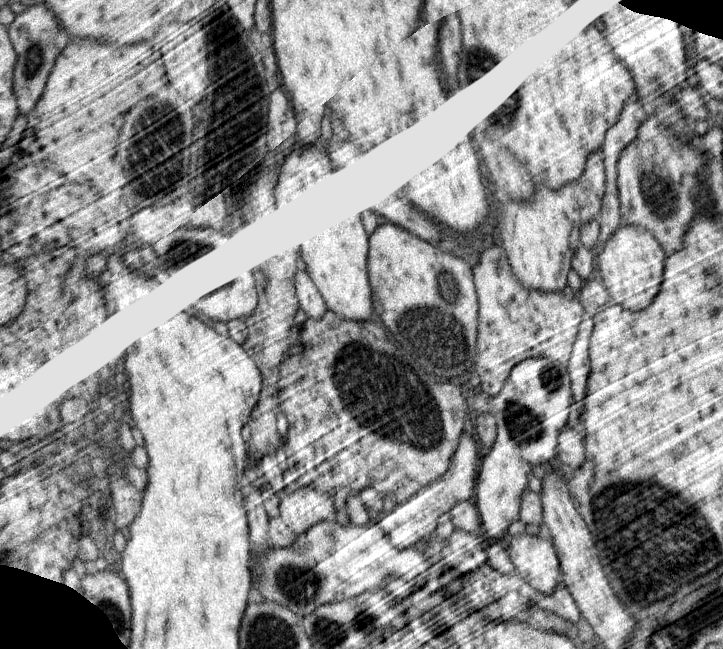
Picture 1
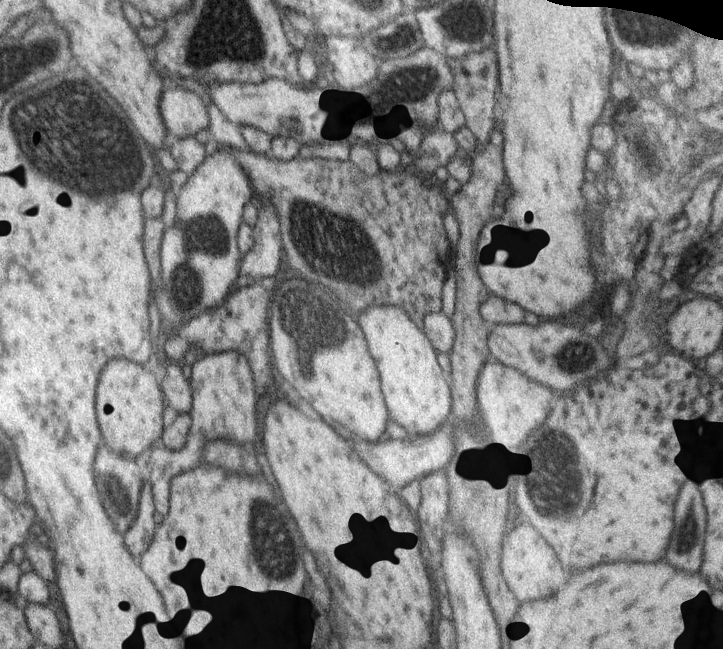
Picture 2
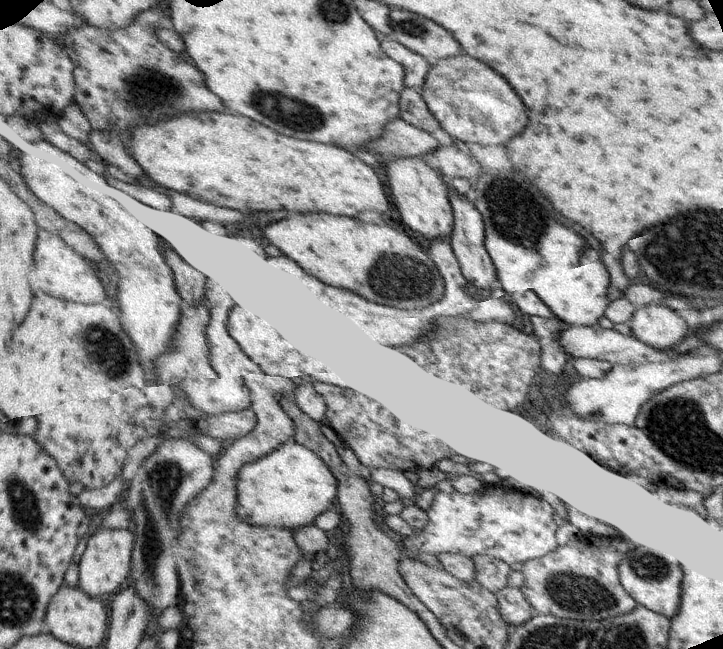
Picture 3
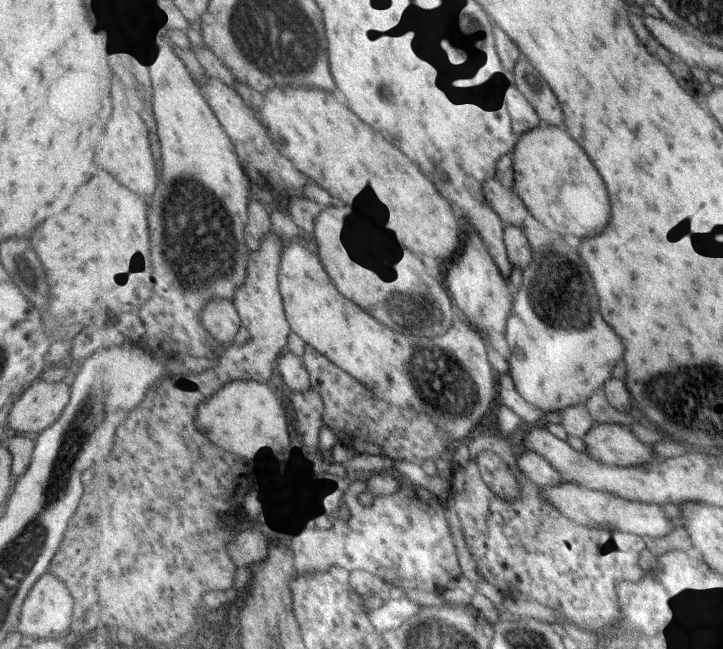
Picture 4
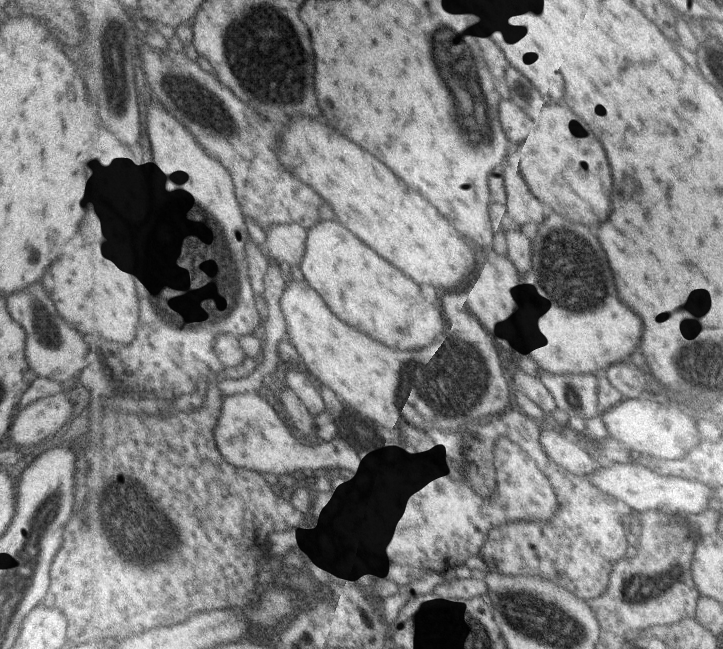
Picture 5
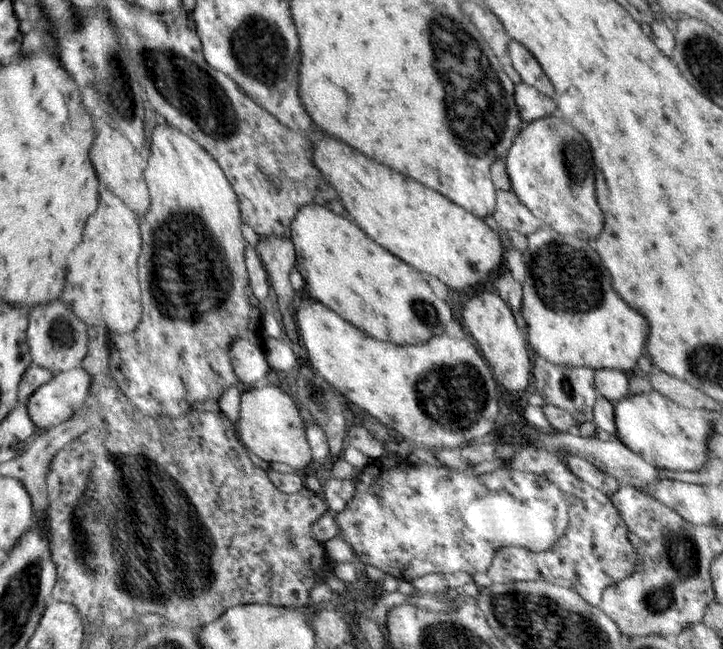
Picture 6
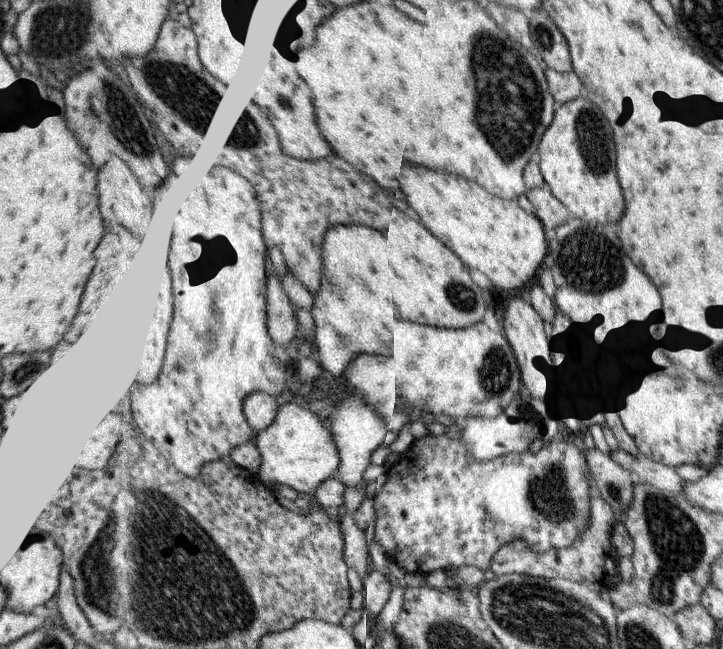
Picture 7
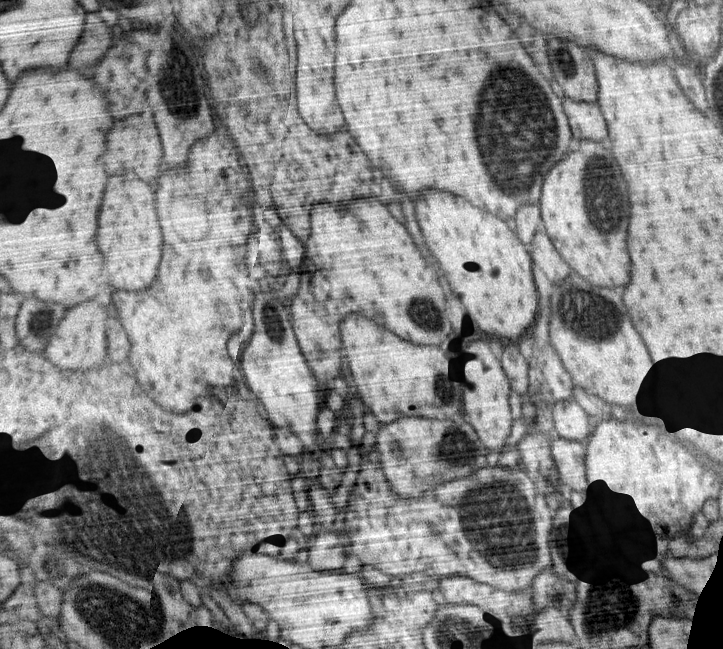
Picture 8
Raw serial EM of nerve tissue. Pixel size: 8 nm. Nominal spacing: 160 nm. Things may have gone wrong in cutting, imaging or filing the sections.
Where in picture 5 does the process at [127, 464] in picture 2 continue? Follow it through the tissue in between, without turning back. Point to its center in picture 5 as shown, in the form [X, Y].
[522, 91]

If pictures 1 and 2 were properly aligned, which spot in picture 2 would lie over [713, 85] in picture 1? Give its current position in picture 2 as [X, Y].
[47, 586]

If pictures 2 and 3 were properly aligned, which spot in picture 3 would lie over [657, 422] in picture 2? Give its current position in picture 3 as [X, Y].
[79, 458]

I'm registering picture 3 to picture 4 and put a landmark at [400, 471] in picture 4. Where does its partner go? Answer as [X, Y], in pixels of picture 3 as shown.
[458, 459]

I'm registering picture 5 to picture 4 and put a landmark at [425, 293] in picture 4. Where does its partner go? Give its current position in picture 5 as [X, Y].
[419, 309]

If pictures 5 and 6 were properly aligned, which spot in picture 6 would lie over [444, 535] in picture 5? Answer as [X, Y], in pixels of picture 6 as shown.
[442, 552]

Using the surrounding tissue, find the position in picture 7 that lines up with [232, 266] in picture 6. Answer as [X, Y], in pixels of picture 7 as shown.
[260, 288]

